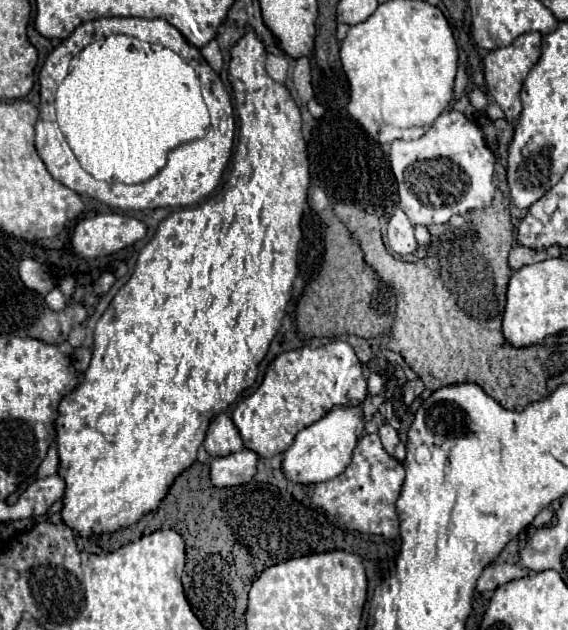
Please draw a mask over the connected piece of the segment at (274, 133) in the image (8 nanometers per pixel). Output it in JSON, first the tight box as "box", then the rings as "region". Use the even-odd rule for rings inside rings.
{"box":[56,27,310,539],"region":[[[248,27],[246,35],[234,45],[232,49],[232,61],[228,67],[234,101],[236,101],[236,113],[240,121],[240,137],[238,145],[232,157],[232,171],[228,175],[228,181],[222,185],[222,189],[212,195],[212,199],[206,199],[194,207],[180,209],[166,217],[154,235],[154,239],[140,251],[136,267],[128,283],[116,293],[104,315],[98,319],[94,327],[94,351],[90,367],[84,371],[82,383],[68,393],[60,405],[58,405],[58,419],[56,419],[56,449],[58,449],[58,475],[64,479],[66,489],[62,497],[62,521],[76,531],[82,539],[88,539],[96,533],[114,533],[120,527],[128,527],[132,523],[138,523],[146,513],[156,511],[160,501],[166,497],[172,481],[188,469],[196,461],[196,451],[202,445],[206,437],[206,429],[214,417],[218,417],[222,411],[226,411],[236,397],[254,385],[258,363],[264,359],[270,341],[274,339],[276,331],[282,325],[286,303],[292,297],[292,283],[296,279],[296,261],[298,261],[298,245],[302,239],[300,231],[300,219],[306,205],[306,189],[310,183],[308,173],[308,155],[306,145],[300,133],[302,119],[300,111],[290,97],[288,89],[282,83],[276,83],[268,77],[266,69],[266,51],[262,41],[256,37],[256,33]]]}

